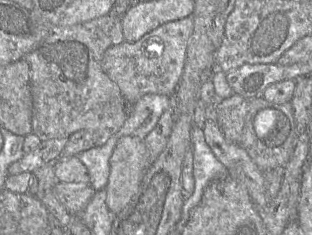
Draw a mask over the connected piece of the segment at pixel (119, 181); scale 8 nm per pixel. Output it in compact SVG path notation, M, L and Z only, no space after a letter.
M119 138L110 158L110 174L105 188L106 205L115 216L133 199L150 165L149 151L142 139Z

